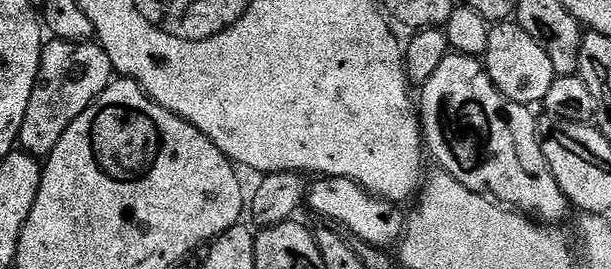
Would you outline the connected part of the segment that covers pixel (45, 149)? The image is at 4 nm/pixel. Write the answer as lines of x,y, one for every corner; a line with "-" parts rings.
61,38
49,41
40,51
40,71
34,84
34,92
30,92
30,104
26,108
26,116
22,116
22,128
18,139
19,145
37,158
47,159
48,153
62,140
66,128
94,104
96,97
114,80
114,71
110,64
110,56
95,41
67,42

